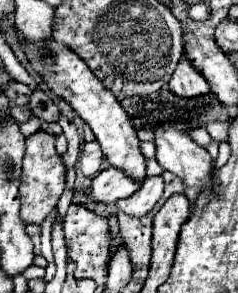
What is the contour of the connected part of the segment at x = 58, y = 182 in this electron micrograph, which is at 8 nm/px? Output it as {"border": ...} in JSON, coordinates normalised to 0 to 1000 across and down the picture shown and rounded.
{"border":[[[151,447],[109,468],[109,529],[92,563],[92,618],[84,618],[84,747],[101,761],[151,761],[168,768],[227,713],[235,693],[277,645],[277,570],[261,556],[261,536],[227,509],[227,461],[193,447]]]}

